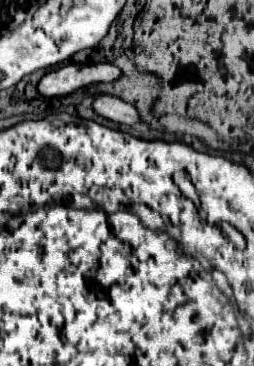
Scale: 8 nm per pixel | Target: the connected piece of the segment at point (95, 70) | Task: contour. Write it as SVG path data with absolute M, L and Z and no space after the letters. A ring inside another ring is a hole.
M69 63L55 71L49 71L37 85L39 93L45 97L67 95L85 85L99 83L99 81L115 81L121 77L121 71L109 63L93 63L93 65L79 65Z

